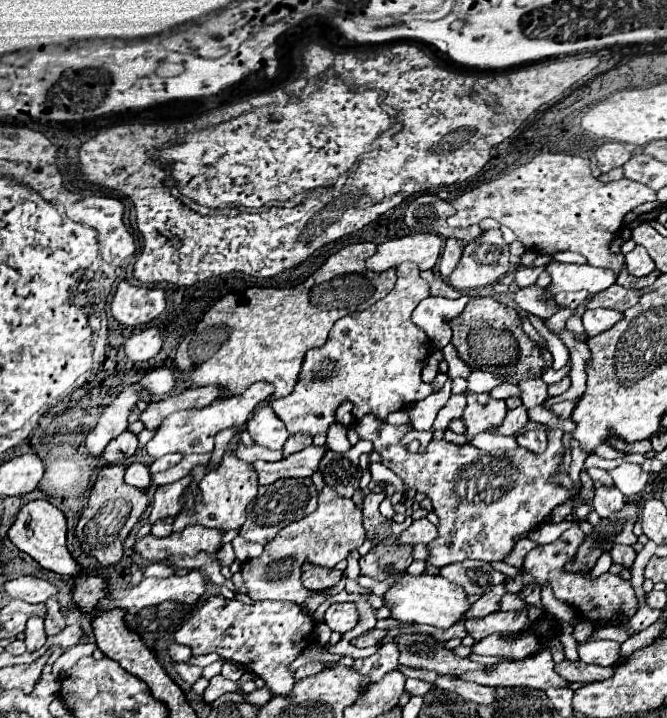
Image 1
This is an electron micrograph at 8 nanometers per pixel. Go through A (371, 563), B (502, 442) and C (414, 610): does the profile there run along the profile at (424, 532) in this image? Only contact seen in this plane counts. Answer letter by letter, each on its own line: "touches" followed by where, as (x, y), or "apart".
A: touches (403, 545)
B: apart
C: apart

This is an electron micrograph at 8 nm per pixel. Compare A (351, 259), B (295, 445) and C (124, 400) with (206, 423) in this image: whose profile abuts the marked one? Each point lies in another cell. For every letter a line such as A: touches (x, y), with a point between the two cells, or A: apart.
A: touches (253, 384)
B: apart
C: apart

